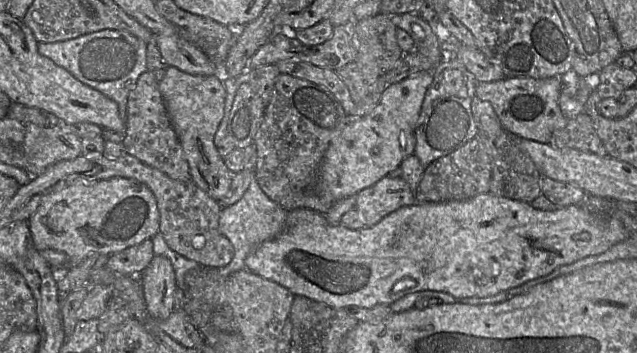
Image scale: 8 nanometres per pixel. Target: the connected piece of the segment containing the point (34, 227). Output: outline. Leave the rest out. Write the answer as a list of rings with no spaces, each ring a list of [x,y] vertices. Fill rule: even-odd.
[[[123,177],[99,181],[78,179],[62,190],[46,196],[37,211],[29,218],[28,224],[32,243],[38,251],[53,249],[64,252],[70,265],[73,266],[91,255],[112,255],[145,240],[151,240],[159,233],[159,211],[153,192],[135,179]]]

